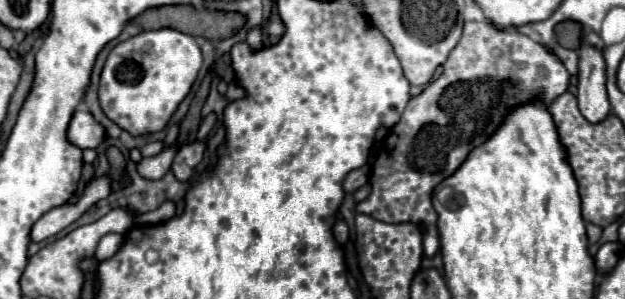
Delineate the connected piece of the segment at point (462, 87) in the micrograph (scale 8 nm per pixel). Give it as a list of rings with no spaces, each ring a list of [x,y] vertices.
[[[483,18],[482,21],[478,22],[465,22],[465,26],[463,26],[463,36],[461,36],[459,44],[451,50],[447,62],[443,64],[443,74],[441,74],[437,80],[433,80],[417,98],[413,98],[413,100],[407,104],[407,108],[405,108],[401,120],[397,122],[397,126],[391,128],[391,132],[389,132],[389,136],[387,136],[387,140],[385,140],[385,148],[381,148],[381,152],[379,152],[375,164],[373,164],[373,172],[371,172],[371,186],[373,186],[373,190],[371,190],[371,194],[369,194],[367,200],[363,200],[363,202],[357,204],[357,212],[369,214],[369,216],[373,216],[373,218],[377,218],[377,220],[381,220],[381,222],[391,222],[391,224],[397,224],[397,222],[413,222],[413,224],[423,226],[425,254],[427,254],[427,256],[433,256],[433,254],[439,250],[437,212],[435,212],[435,208],[433,208],[433,204],[431,204],[431,194],[433,194],[435,186],[441,184],[445,178],[449,178],[449,176],[465,162],[465,158],[469,156],[469,152],[471,152],[473,148],[477,148],[477,146],[481,146],[483,142],[487,142],[487,140],[491,138],[491,134],[503,124],[505,116],[507,116],[513,108],[517,108],[517,106],[521,106],[521,104],[527,104],[527,102],[535,102],[535,100],[539,100],[539,102],[543,102],[543,104],[551,104],[557,96],[561,96],[561,94],[567,90],[567,84],[569,84],[569,72],[567,72],[567,68],[565,68],[563,62],[561,62],[549,48],[545,48],[543,44],[531,40],[531,38],[525,36],[525,34],[519,34],[517,30],[504,29],[501,26],[497,26],[487,18]]]

